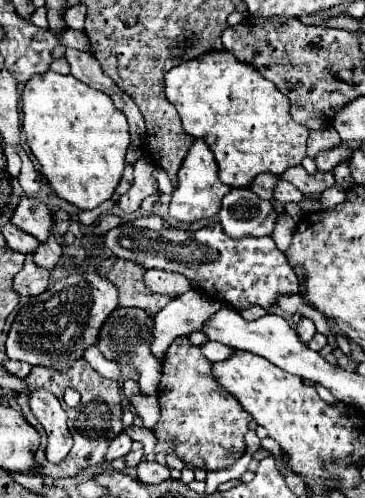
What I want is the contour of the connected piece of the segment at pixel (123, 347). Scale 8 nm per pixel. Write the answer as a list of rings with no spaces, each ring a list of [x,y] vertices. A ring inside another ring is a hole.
[[[119,308],[111,318],[107,318],[105,332],[101,334],[97,348],[103,352],[105,358],[115,360],[119,366],[131,366],[141,376],[141,394],[157,396],[157,384],[159,384],[159,366],[147,366],[147,346],[151,342],[151,328],[153,318],[143,314],[139,308]]]

